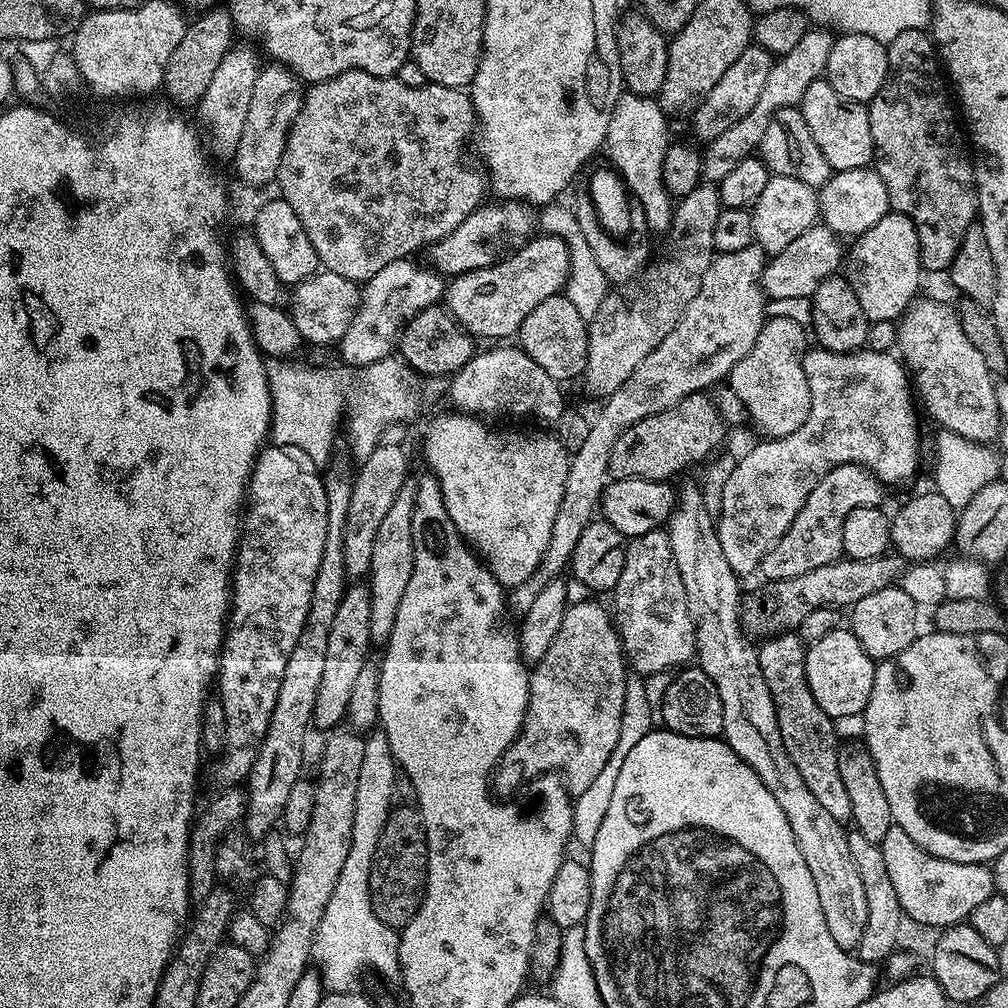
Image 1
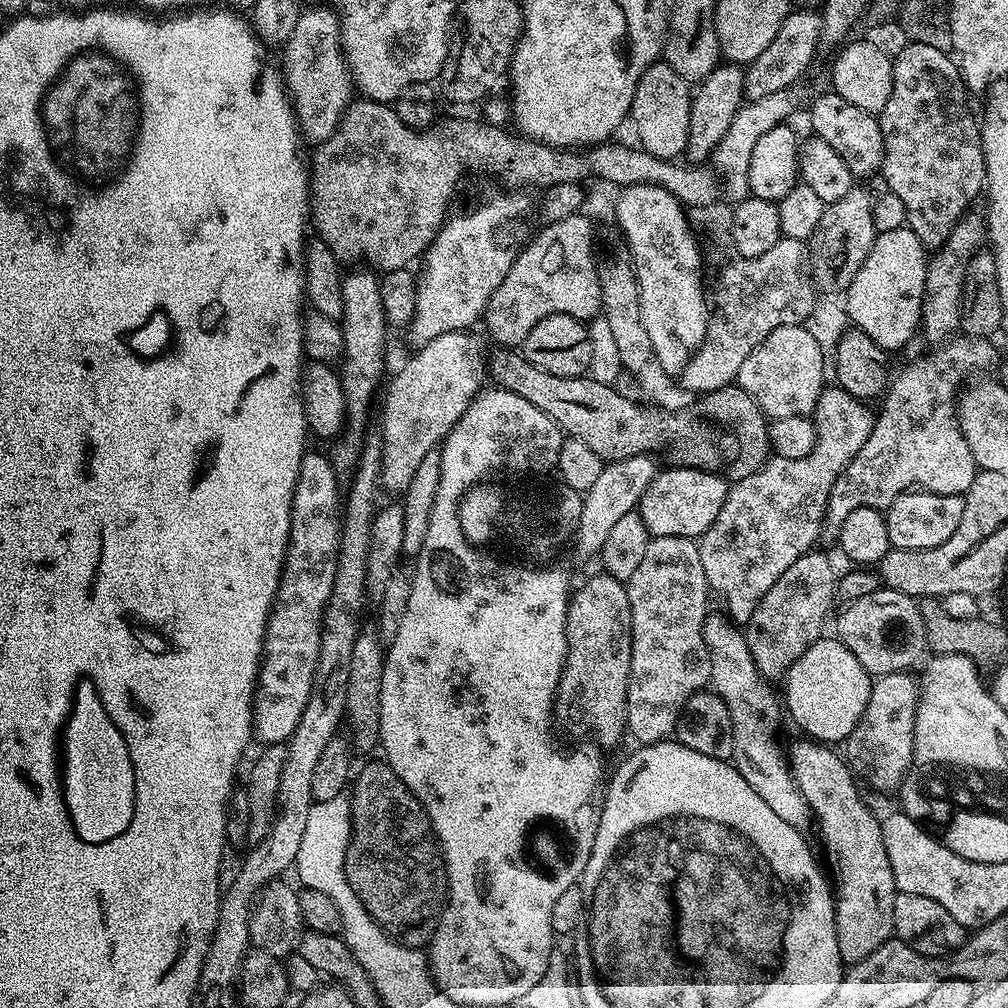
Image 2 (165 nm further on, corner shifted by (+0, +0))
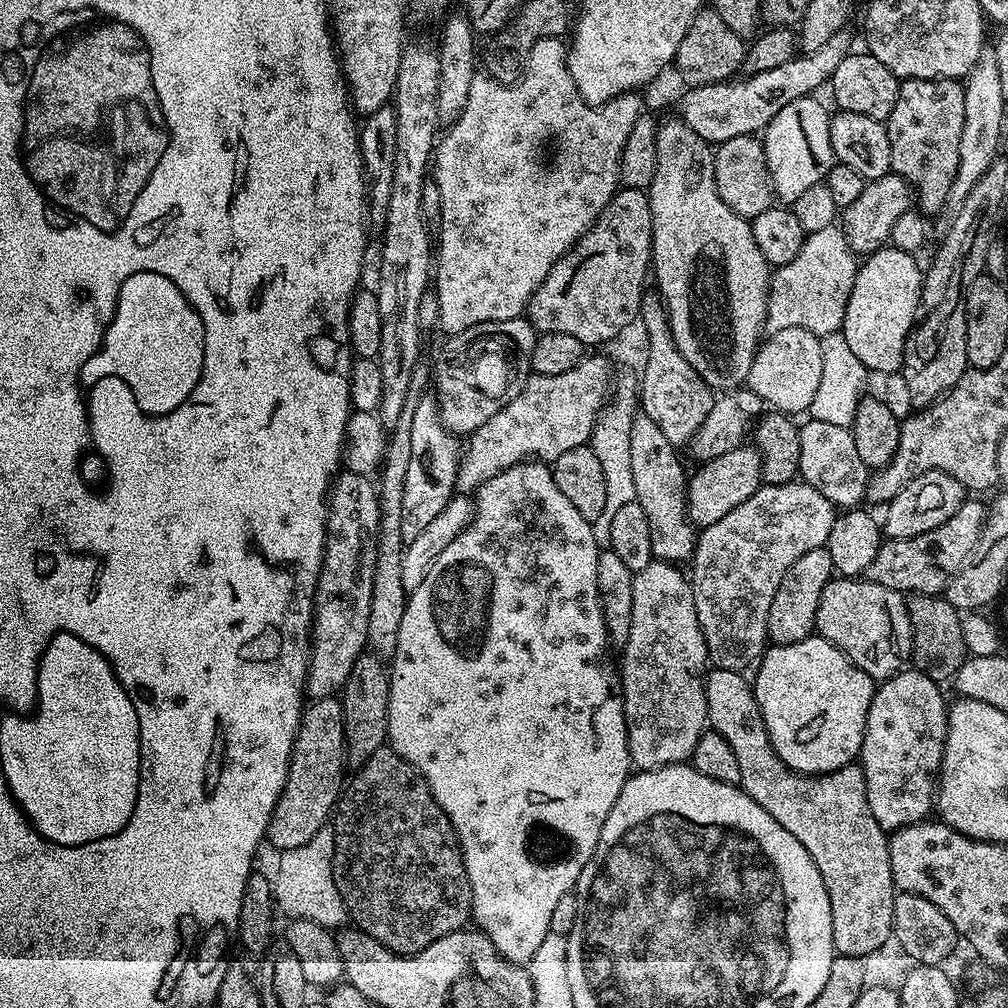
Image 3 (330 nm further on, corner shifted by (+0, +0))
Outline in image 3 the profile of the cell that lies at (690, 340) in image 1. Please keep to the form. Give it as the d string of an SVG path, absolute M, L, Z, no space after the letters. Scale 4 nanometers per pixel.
M831 224L826 230L807 233L797 257L771 273L764 332L771 334L797 328L821 337L841 331L857 269L858 256L848 245L843 227Z

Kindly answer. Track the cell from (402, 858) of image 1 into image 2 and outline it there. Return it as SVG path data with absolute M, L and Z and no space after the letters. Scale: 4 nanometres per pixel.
M379 763L359 769L350 784L352 801L346 812L352 818L352 833L344 851L344 873L385 934L397 944L423 949L448 899L444 856L420 799L389 764Z

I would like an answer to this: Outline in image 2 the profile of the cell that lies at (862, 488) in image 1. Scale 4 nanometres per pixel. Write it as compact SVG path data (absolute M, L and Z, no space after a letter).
M963 334L953 335L947 342L933 347L929 356L906 365L897 376L895 373L891 377L879 405L880 412L878 408L875 413L876 421L870 438L866 438L862 450L854 454L852 461L838 474L834 486L830 486L830 498L826 502L822 525L822 536L825 541L839 541L842 522L846 522L852 511L859 508L887 510L894 502L894 498L898 498L903 492L915 490L963 496L970 490L978 469L974 462L974 454L970 454L970 448L966 446L966 438L960 429L960 420L956 417L956 401L965 383L963 380L967 376L997 363L996 348L992 343L993 341L988 338L975 340Z

